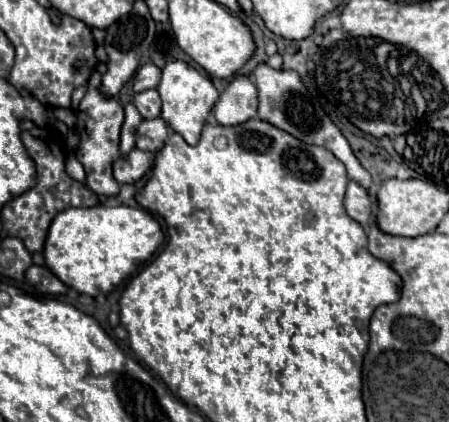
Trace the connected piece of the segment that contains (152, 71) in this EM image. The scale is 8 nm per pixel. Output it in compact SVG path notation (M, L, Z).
M146 63L134 73L134 91L136 93L144 89L154 89L158 83L160 83L160 69L154 63Z

